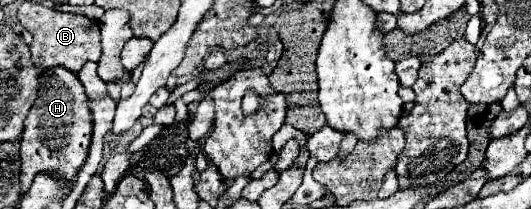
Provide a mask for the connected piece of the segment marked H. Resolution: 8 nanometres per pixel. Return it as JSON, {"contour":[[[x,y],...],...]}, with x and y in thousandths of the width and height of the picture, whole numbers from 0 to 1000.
{"contour":[[[122,321],[81,340],[73,368],[70,474],[47,569],[47,617],[40,646],[40,923],[55,904],[62,847],[77,818],[100,818],[134,866],[164,761],[171,627],[175,550],[168,531],[164,455],[145,359],[137,359],[137,340],[122,340]]]}

